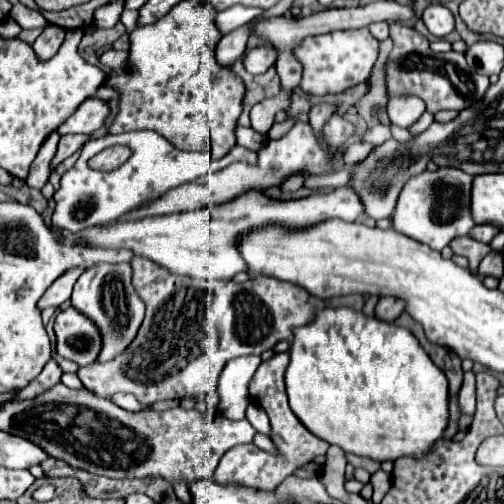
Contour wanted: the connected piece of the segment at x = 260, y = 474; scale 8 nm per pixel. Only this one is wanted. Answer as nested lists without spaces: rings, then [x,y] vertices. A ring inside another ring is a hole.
[[[276,353],[270,361],[264,361],[258,367],[258,371],[254,373],[254,377],[248,385],[250,399],[254,403],[258,403],[262,409],[266,409],[266,415],[270,417],[270,439],[272,439],[278,453],[276,455],[272,455],[272,453],[265,454],[253,443],[232,447],[220,459],[220,465],[214,473],[214,479],[218,483],[222,483],[222,485],[238,483],[238,485],[270,491],[270,489],[278,487],[282,483],[282,479],[286,479],[294,469],[302,467],[306,461],[312,461],[318,455],[324,455],[326,449],[330,447],[328,443],[324,443],[322,439],[312,435],[300,423],[300,419],[292,413],[292,409],[288,407],[288,397],[286,397],[286,389],[284,389],[284,373],[286,373],[288,363],[290,363],[288,353]]]

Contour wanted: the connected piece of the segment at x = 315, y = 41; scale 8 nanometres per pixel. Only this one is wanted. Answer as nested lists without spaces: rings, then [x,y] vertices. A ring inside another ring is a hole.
[[[346,29],[332,31],[326,35],[316,35],[304,39],[296,49],[294,57],[302,63],[302,81],[300,89],[306,95],[334,95],[342,93],[348,87],[366,83],[370,71],[378,59],[378,41],[368,29]]]

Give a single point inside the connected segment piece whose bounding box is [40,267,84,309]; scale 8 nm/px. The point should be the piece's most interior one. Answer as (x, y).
(59, 291)

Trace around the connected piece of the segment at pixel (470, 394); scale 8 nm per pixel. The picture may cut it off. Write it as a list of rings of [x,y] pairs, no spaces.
[[[472,371],[464,373],[464,385],[462,385],[462,389],[460,389],[458,401],[460,401],[462,413],[472,415],[474,405],[476,405],[476,383],[474,383],[474,373],[472,373]]]

